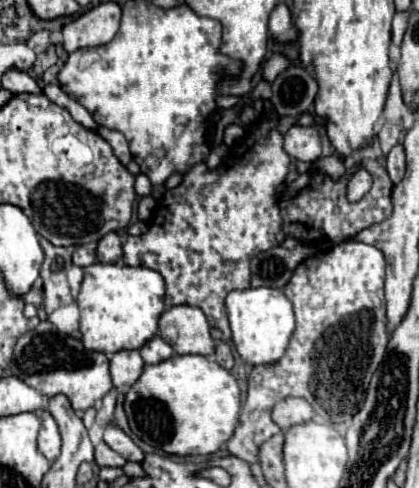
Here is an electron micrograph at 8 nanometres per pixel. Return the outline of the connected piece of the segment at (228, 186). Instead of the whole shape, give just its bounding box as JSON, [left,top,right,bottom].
[124,111,290,341]

